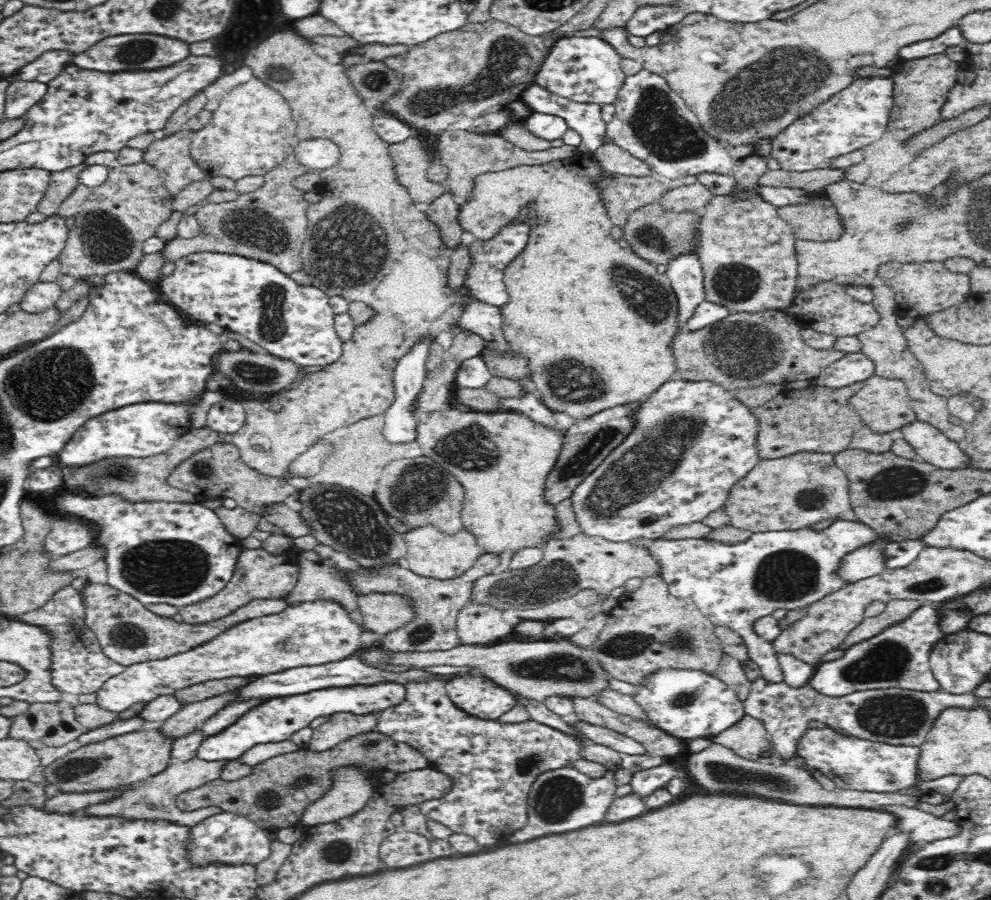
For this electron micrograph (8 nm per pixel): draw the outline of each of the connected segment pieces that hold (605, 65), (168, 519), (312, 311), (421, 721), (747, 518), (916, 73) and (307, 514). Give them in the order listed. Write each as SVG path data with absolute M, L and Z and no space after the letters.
M600 37L558 38L536 73L535 83L574 102L613 104L627 77L620 67L620 61L618 51Z
M64 492L54 500L54 506L68 516L90 522L96 529L95 544L105 548L107 584L132 595L145 604L170 604L181 609L192 603L212 598L229 583L244 548L242 539L232 536L212 509L199 503L137 502L130 503L120 495L74 495Z
M217 252L192 253L188 254L188 256L179 258L176 261L176 269L174 270L174 273L169 276L167 280L163 280L160 286L164 298L171 304L174 304L174 306L180 308L183 313L190 314L190 319L195 318L204 323L218 324L218 326L226 329L232 336L243 339L251 347L260 349L261 351L274 355L275 357L295 362L300 366L326 366L336 362L336 360L341 357L344 342L340 337L338 337L335 329L335 314L334 311L332 311L332 306L328 303L329 296L324 292L324 290L319 289L314 285L302 286L297 284L291 277L278 270L278 268L272 266L272 263L259 262L259 260L253 258L246 258L244 255L222 254Z
M430 674L430 678L426 678L424 681L413 681L408 682L406 685L406 697L400 705L391 706L387 710L381 711L379 713L380 720L377 723L376 731L390 737L392 740L396 740L403 744L406 744L416 750L418 750L424 757L429 760L430 766L436 768L440 772L445 772L448 776L451 776L453 780L453 787L445 794L442 798L434 801L424 801L420 802L418 807L422 814L426 816L429 820L444 824L449 829L452 829L454 833L467 834L476 839L476 842L482 844L482 846L492 846L504 838L508 838L511 834L514 834L517 830L520 830L523 826L528 825L528 811L527 811L527 800L528 795L531 790L532 783L536 780L539 774L546 770L556 770L556 768L564 768L564 766L570 766L573 764L580 772L587 774L590 778L602 778L605 772L608 770L603 764L598 764L597 762L590 762L588 760L582 759L580 756L580 750L585 746L581 744L576 737L564 733L564 731L559 731L554 729L554 727L545 725L544 723L538 723L534 720L528 722L522 722L518 724L506 724L500 723L498 720L483 720L476 718L460 709L458 706L450 700L447 691L445 690L446 682L439 678L438 674Z
M794 453L782 458L761 459L738 484L724 503L730 524L750 532L798 530L824 518L857 520L850 507L848 478L830 453Z
M944 55L903 57L894 65L892 77L895 105L891 110L887 130L901 145L923 130L939 125L944 119L941 108L948 100L951 88L958 83L958 62Z
M320 485L302 491L299 500L303 506L301 517L313 526L314 538L333 550L343 552L362 568L379 569L398 565L398 561L405 558L405 538L390 526L386 520L388 514L375 497L364 499L344 487Z

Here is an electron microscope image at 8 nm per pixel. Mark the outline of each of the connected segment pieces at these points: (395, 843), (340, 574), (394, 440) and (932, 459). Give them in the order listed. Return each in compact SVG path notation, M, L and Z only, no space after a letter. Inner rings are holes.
M398 829L379 846L380 858L390 868L406 868L434 860L432 838L423 834Z
M297 551L296 563L298 563L297 585L286 596L290 602L310 602L325 598L341 604L348 612L359 608L359 592L356 592L351 585L351 573L340 567L331 558L320 557L316 551Z
M420 342L416 347L410 349L398 362L393 372L393 383L395 386L395 400L391 407L384 412L385 423L382 426L381 434L386 441L392 445L410 444L416 441L417 437L417 420L416 420L416 403L420 391L423 387L426 375L428 373L428 356L431 342Z
M916 420L900 430L919 460L944 469L966 467L968 457L964 455L962 445L944 436L935 426Z

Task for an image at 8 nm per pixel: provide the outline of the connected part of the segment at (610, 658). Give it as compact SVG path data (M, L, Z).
M660 574L639 580L629 598L614 602L606 611L606 615L606 626L591 644L590 649L610 676L636 687L642 686L648 675L662 669L699 670L714 675L725 654L715 635L715 624L702 614L692 599L678 598L670 594L668 583Z

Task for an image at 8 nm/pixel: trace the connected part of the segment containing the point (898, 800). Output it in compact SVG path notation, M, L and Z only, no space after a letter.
M715 739L706 750L696 752L696 754L687 754L686 768L688 768L690 776L696 780L696 784L704 786L706 790L760 796L760 798L768 798L768 800L784 800L784 802L804 804L804 806L840 806L840 808L887 810L892 805L914 807L919 802L919 798L896 792L844 790L838 787L831 791L826 790L813 777L813 771L808 767L792 763L776 766L776 764L764 764L762 761L752 762L752 760L737 756L732 750L717 744Z

